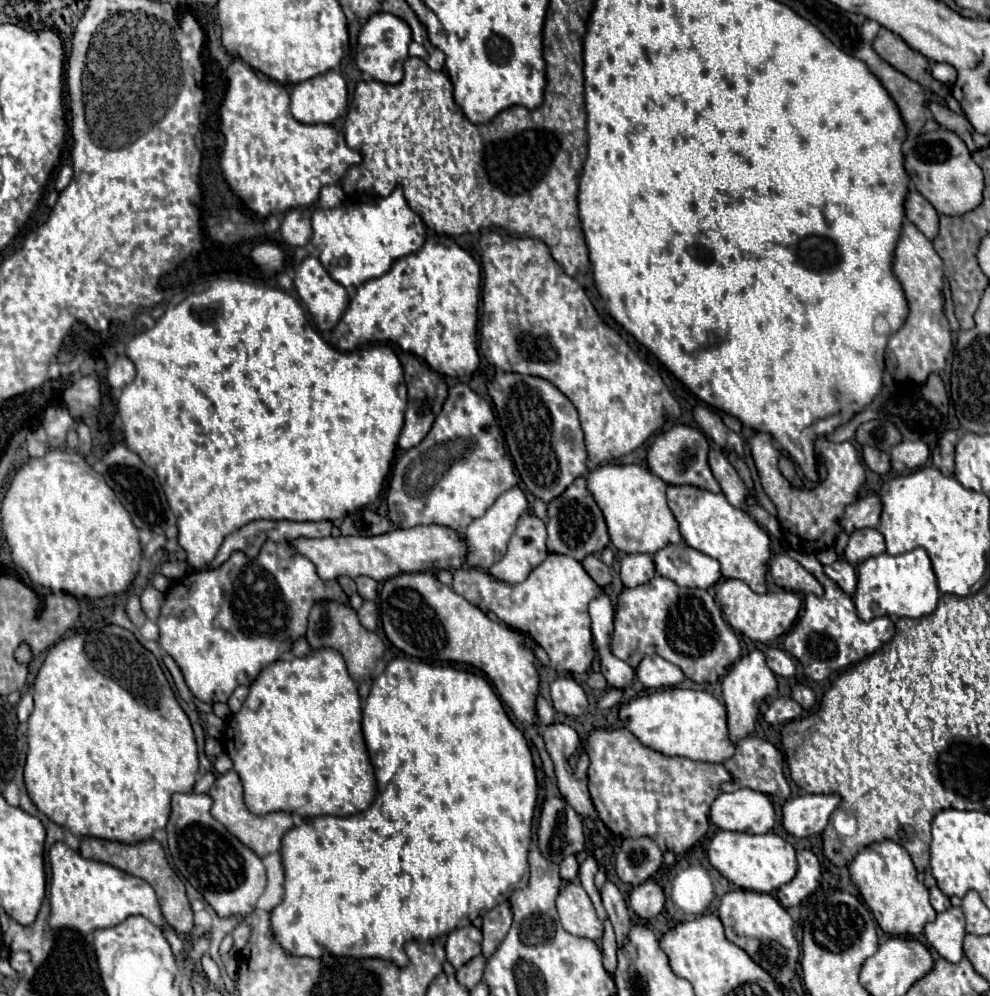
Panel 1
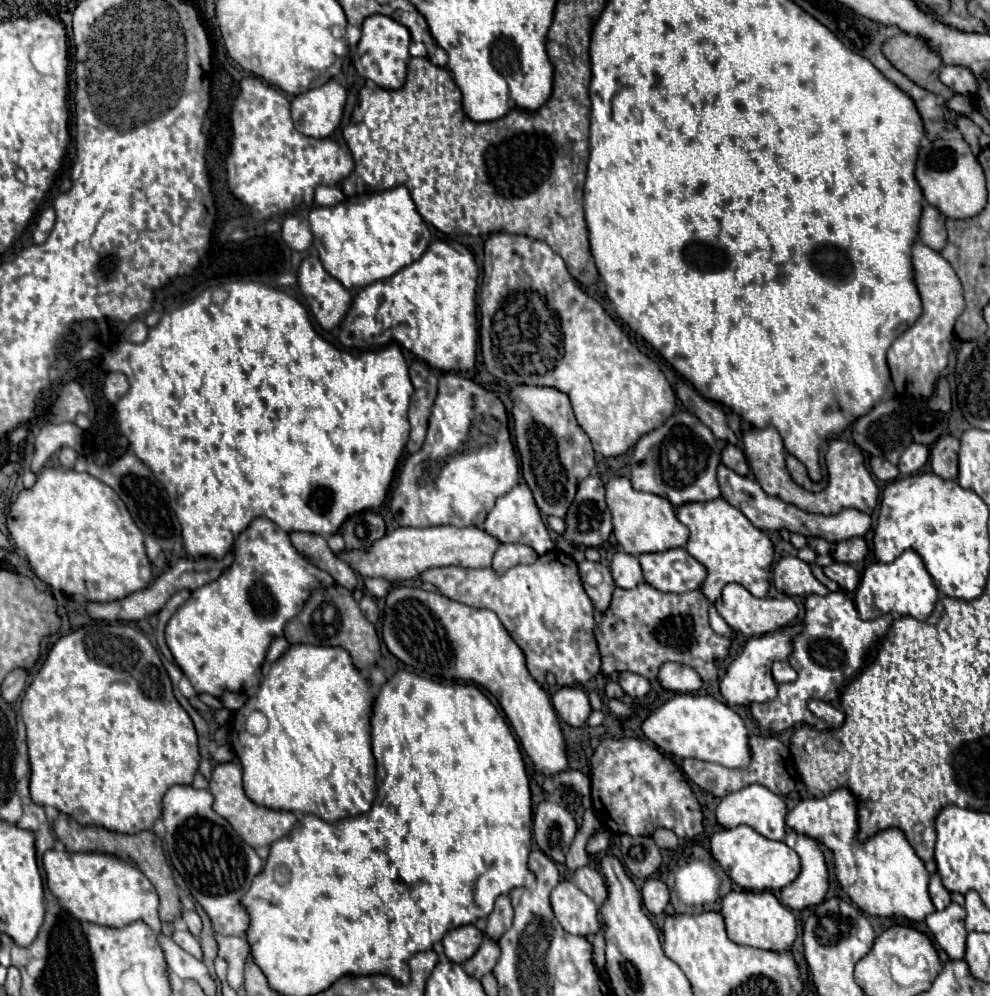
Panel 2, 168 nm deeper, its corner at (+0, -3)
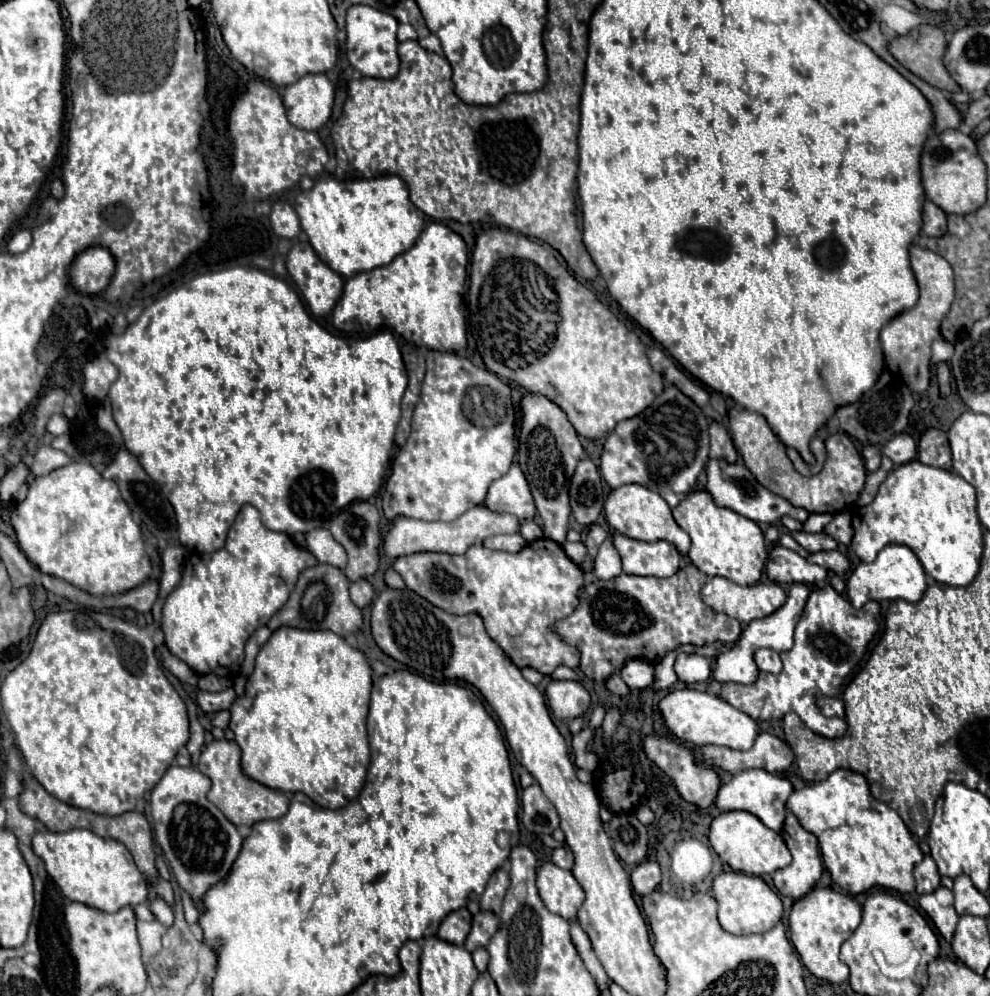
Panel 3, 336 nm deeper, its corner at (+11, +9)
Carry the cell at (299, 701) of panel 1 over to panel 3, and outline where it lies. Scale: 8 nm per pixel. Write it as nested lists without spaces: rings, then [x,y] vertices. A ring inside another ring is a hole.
[[[279,628],[271,634],[271,638],[265,642],[265,646],[259,650],[257,660],[255,660],[255,670],[247,680],[245,686],[245,694],[241,698],[237,698],[233,702],[233,706],[229,708],[231,712],[231,720],[229,720],[229,728],[235,734],[235,742],[241,748],[241,768],[243,774],[249,776],[251,780],[279,790],[279,792],[287,792],[287,794],[295,794],[295,792],[303,792],[307,794],[317,806],[321,808],[343,808],[347,806],[351,800],[355,800],[365,784],[365,774],[369,768],[369,742],[367,742],[367,728],[365,728],[365,720],[367,720],[367,708],[369,708],[369,694],[371,694],[371,668],[367,658],[351,648],[341,636],[337,636],[335,632],[329,630],[317,630],[317,632],[307,632],[307,630],[297,630],[297,628]]]

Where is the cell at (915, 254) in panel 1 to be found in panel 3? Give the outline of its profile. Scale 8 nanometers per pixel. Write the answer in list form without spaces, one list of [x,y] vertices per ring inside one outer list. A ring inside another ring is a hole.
[[[913,244],[909,248],[911,256],[911,268],[919,284],[919,300],[913,308],[901,312],[897,318],[893,318],[883,330],[881,330],[881,346],[885,354],[885,364],[891,372],[893,366],[897,366],[897,372],[901,374],[901,380],[917,392],[923,394],[929,388],[931,382],[931,342],[939,336],[939,324],[943,316],[949,312],[951,302],[953,302],[953,290],[955,290],[955,276],[951,264],[939,256],[933,250],[921,248],[919,244]]]

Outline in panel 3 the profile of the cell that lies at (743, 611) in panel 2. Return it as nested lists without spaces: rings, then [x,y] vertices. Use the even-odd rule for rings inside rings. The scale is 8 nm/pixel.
[[[715,576],[715,578],[709,578],[707,580],[707,584],[701,588],[701,598],[715,612],[723,612],[723,614],[739,620],[741,624],[749,624],[755,618],[769,616],[771,612],[775,612],[777,608],[781,608],[785,604],[785,600],[787,600],[783,588],[777,586],[777,584],[739,586],[733,580],[727,580],[727,578],[721,578],[721,576]]]

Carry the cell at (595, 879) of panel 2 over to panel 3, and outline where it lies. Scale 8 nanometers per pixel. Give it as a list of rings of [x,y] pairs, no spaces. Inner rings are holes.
[[[557,848],[557,850],[553,850],[551,860],[553,860],[559,868],[563,868],[563,870],[571,870],[571,868],[573,868],[573,854],[571,854],[567,848]]]

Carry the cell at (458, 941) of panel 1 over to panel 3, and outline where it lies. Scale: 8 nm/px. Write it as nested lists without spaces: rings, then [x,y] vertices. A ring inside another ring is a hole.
[[[461,908],[461,910],[455,910],[451,912],[439,926],[439,932],[437,936],[445,942],[451,942],[451,944],[457,944],[457,946],[463,946],[467,934],[471,930],[471,914],[467,908]]]

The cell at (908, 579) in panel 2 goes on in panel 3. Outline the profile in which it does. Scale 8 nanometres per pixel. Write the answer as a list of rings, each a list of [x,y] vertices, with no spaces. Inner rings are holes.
[[[889,544],[885,546],[873,562],[859,562],[859,566],[853,570],[853,574],[847,580],[847,596],[855,608],[861,608],[869,600],[909,600],[917,602],[921,600],[923,592],[927,588],[927,576],[917,560],[917,556],[901,544]]]

